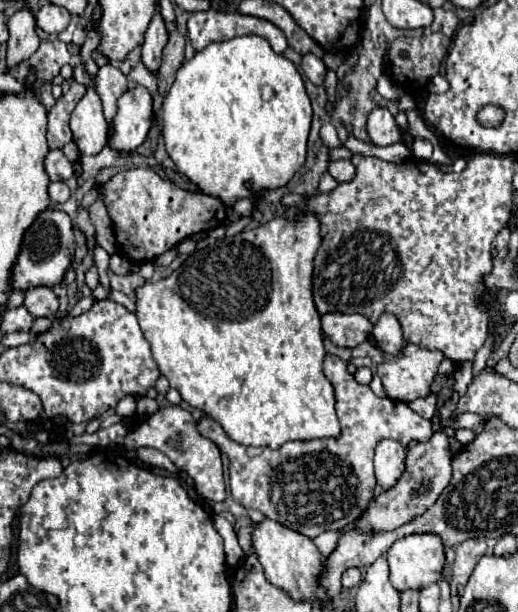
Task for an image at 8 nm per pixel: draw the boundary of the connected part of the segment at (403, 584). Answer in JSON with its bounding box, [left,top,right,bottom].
[387,534,445,592]

